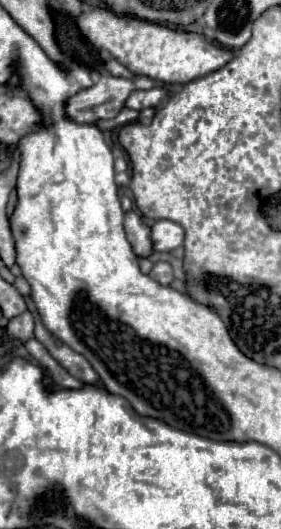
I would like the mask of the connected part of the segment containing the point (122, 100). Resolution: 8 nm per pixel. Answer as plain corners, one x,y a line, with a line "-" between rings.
102,76
92,88
80,90
66,102
66,116
72,122
92,124
96,120
114,118
126,104
126,98
134,90
146,90
164,86
146,76
134,76
130,80
116,76

